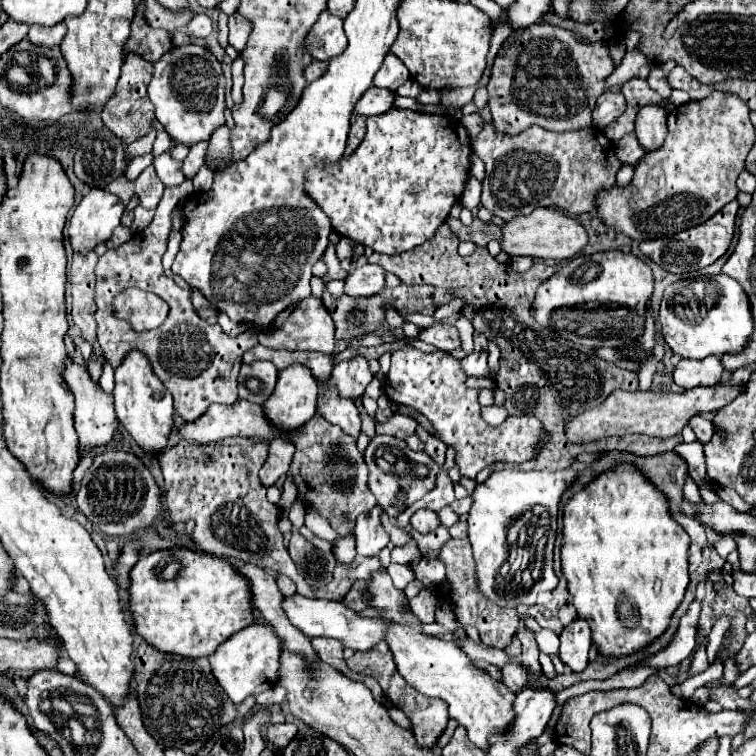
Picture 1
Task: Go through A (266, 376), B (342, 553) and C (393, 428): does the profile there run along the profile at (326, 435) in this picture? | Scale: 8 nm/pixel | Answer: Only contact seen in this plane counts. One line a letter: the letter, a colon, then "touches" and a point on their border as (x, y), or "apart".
A: apart
B: touches (345, 534)
C: apart

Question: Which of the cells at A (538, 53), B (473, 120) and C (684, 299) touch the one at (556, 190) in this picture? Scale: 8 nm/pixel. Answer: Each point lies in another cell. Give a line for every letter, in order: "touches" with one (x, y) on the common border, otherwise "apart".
A: touches (540, 127)
B: touches (480, 131)
C: apart

